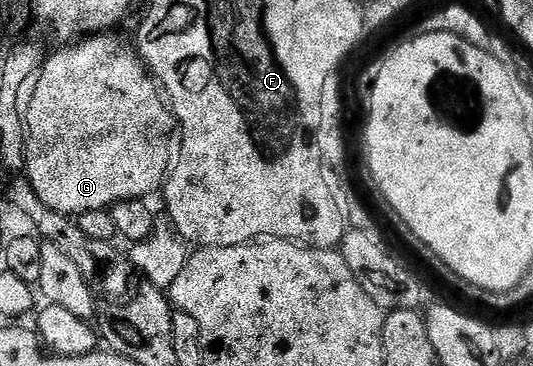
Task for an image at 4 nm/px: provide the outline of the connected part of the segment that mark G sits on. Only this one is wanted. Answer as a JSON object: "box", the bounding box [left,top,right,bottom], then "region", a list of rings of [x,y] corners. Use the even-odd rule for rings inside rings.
{"box":[23,34,175,218],"region":[[[94,34],[72,46],[65,46],[62,52],[57,52],[48,57],[45,67],[41,69],[32,85],[33,97],[28,97],[27,107],[23,112],[25,121],[25,167],[24,175],[34,188],[40,201],[44,202],[51,210],[57,211],[63,216],[76,218],[84,212],[104,212],[112,209],[115,204],[127,204],[141,202],[152,192],[160,193],[171,171],[171,152],[169,156],[169,135],[175,132],[175,117],[163,95],[162,89],[156,80],[149,75],[149,70],[141,57],[137,55],[137,49],[132,43],[124,44],[116,40],[113,34]]]}

